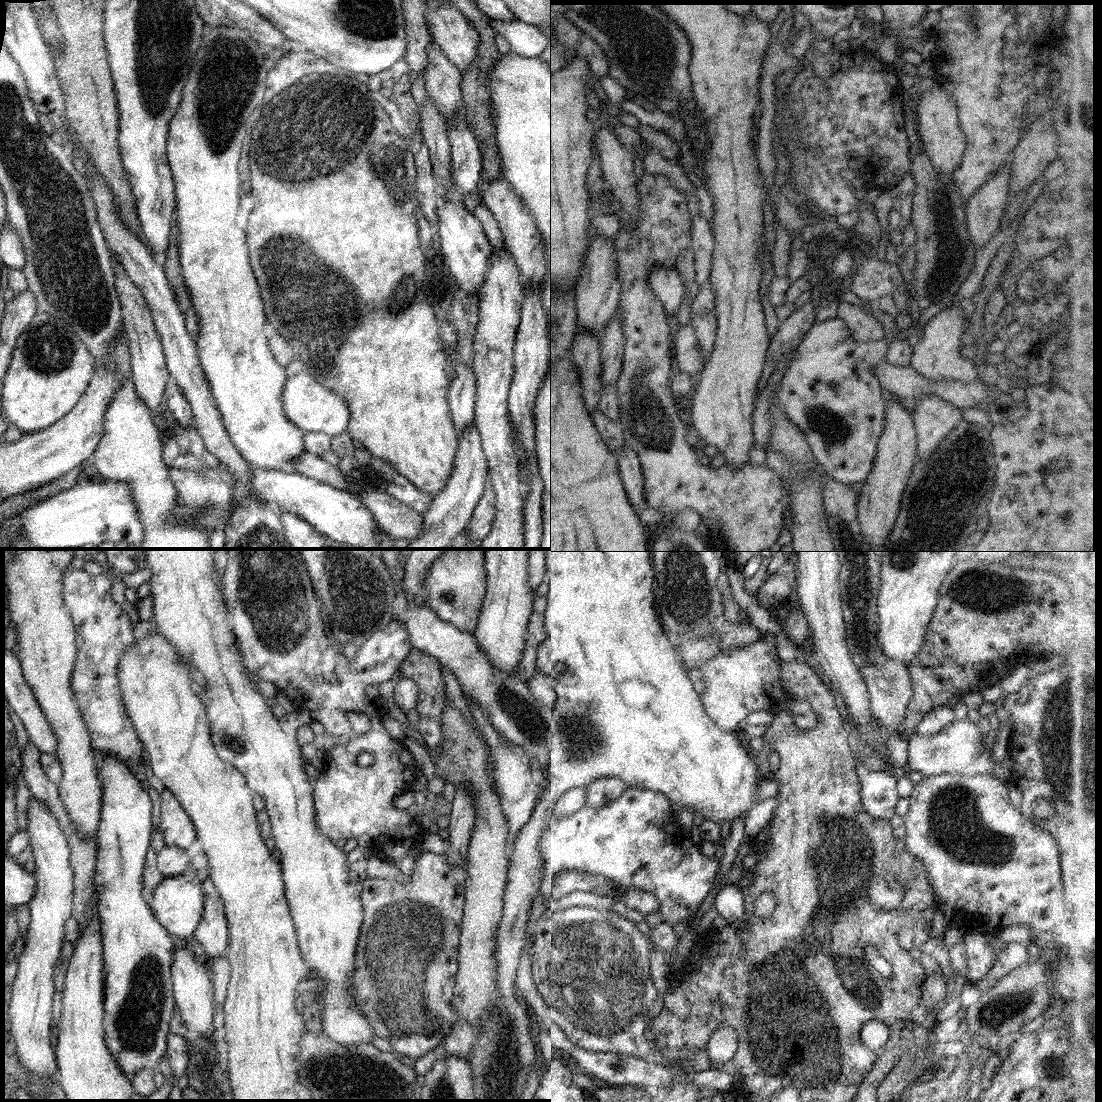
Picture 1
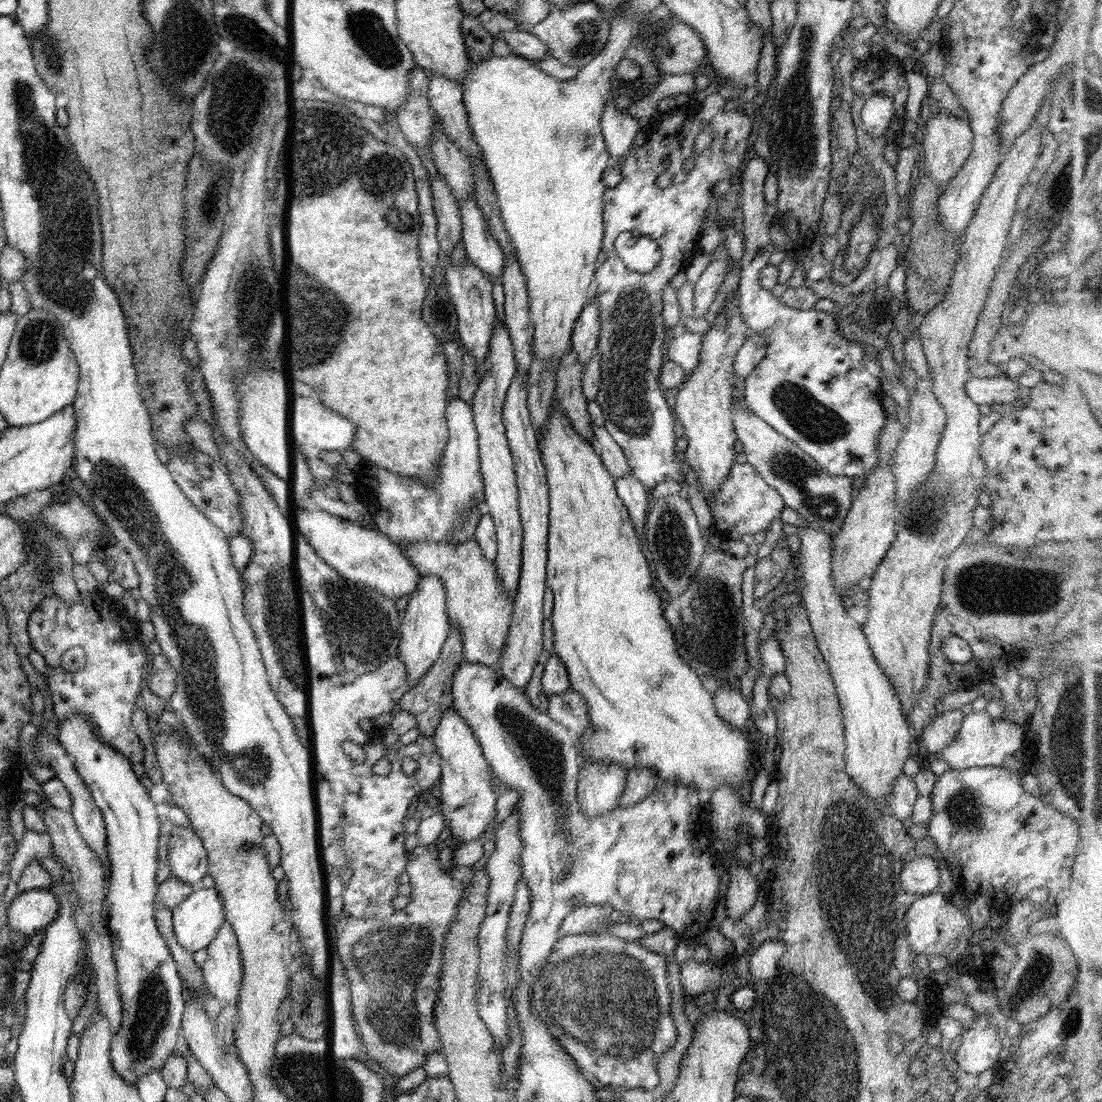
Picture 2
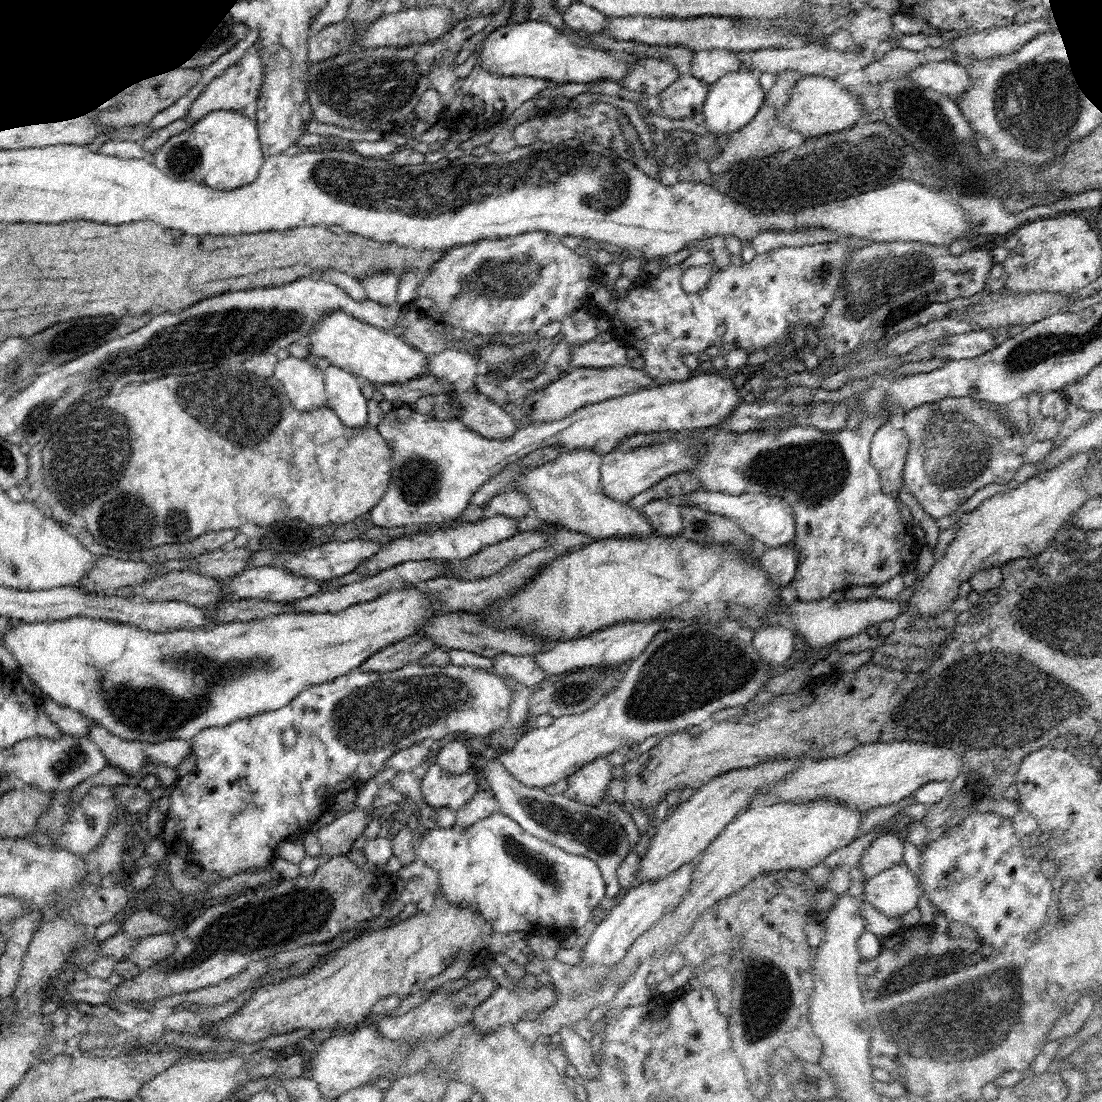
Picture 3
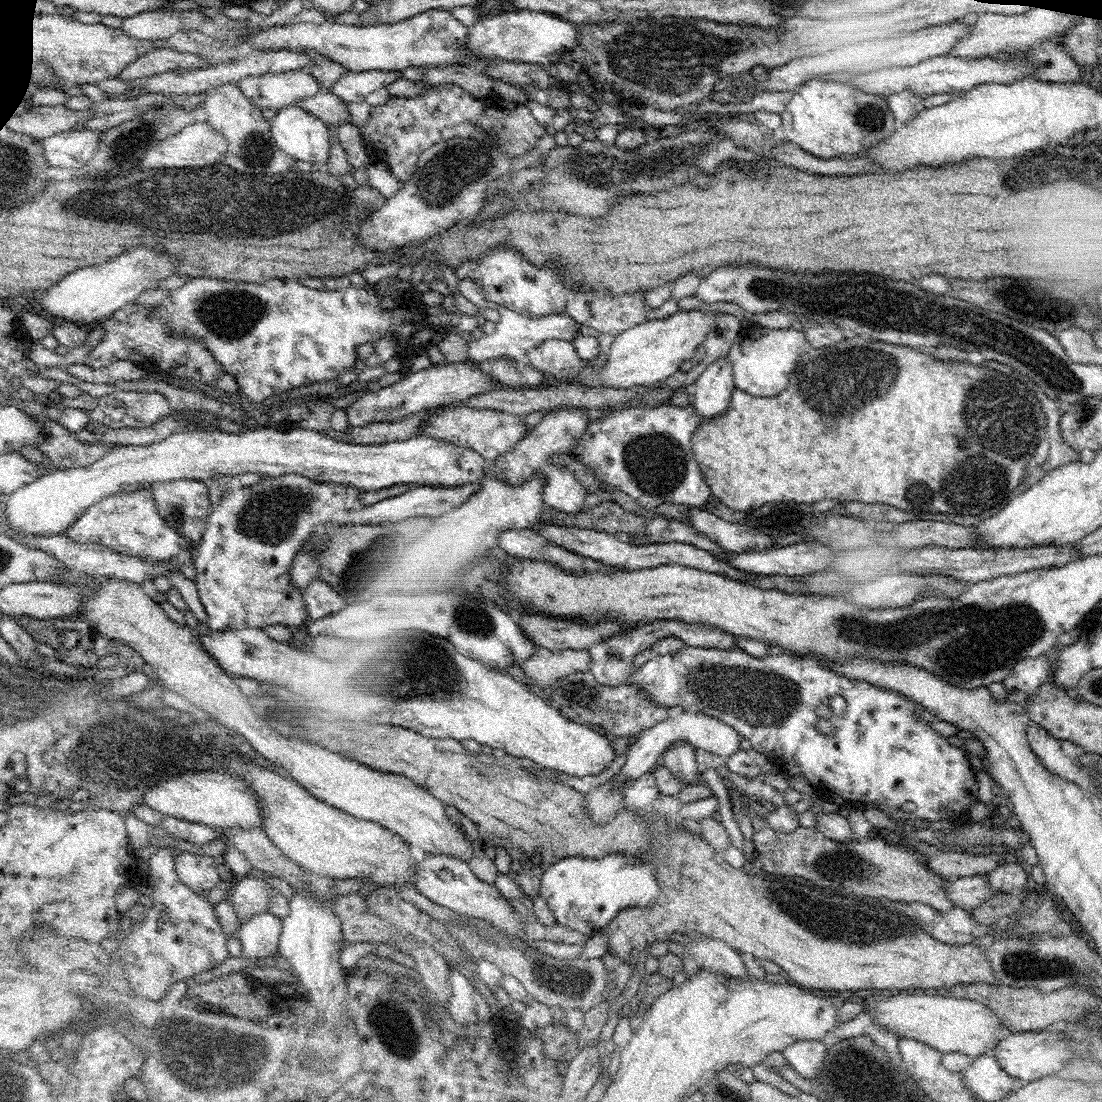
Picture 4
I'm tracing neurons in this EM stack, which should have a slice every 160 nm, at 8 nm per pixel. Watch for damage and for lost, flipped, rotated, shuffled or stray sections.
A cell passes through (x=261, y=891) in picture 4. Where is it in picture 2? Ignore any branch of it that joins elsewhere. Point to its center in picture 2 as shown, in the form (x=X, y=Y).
(x=942, y=731)

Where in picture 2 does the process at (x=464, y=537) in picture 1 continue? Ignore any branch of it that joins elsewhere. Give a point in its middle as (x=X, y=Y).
(x=476, y=599)

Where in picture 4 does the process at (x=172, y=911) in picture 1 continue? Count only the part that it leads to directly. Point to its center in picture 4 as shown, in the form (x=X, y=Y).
(x=295, y=132)

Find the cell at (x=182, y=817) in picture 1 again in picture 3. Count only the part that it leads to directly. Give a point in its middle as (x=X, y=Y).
(x=686, y=97)

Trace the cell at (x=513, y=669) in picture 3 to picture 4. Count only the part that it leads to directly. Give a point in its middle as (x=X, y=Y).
(x=544, y=667)

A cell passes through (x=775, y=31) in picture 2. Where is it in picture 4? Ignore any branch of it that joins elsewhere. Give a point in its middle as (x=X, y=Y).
(x=967, y=893)

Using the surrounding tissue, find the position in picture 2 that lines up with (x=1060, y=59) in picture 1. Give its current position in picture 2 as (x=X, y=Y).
(x=1064, y=41)

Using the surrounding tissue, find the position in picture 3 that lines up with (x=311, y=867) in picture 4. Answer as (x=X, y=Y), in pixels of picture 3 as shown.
(x=831, y=840)

